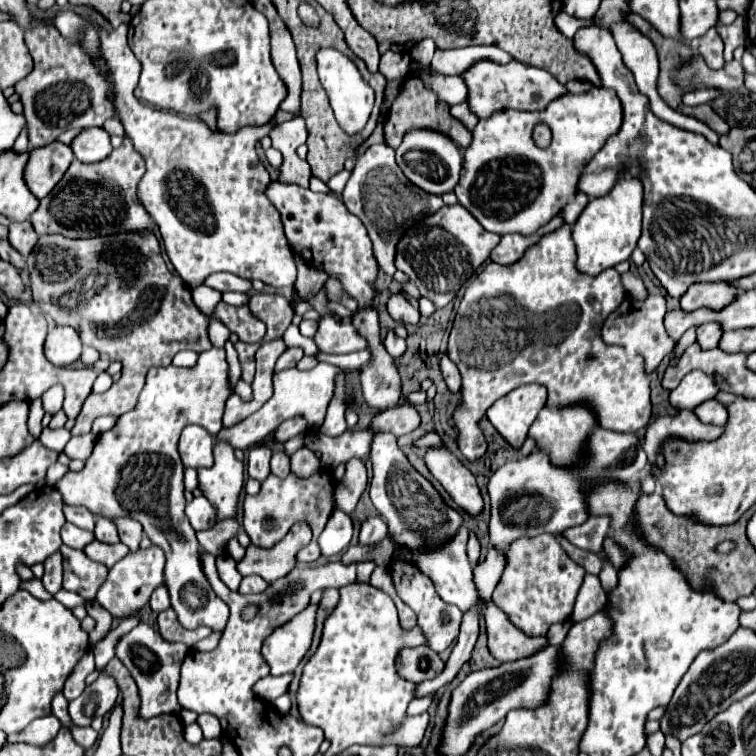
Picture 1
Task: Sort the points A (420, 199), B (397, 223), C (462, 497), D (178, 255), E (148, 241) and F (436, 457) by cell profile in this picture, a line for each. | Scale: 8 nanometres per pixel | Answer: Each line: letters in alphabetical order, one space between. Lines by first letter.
A B
C F
D
E

